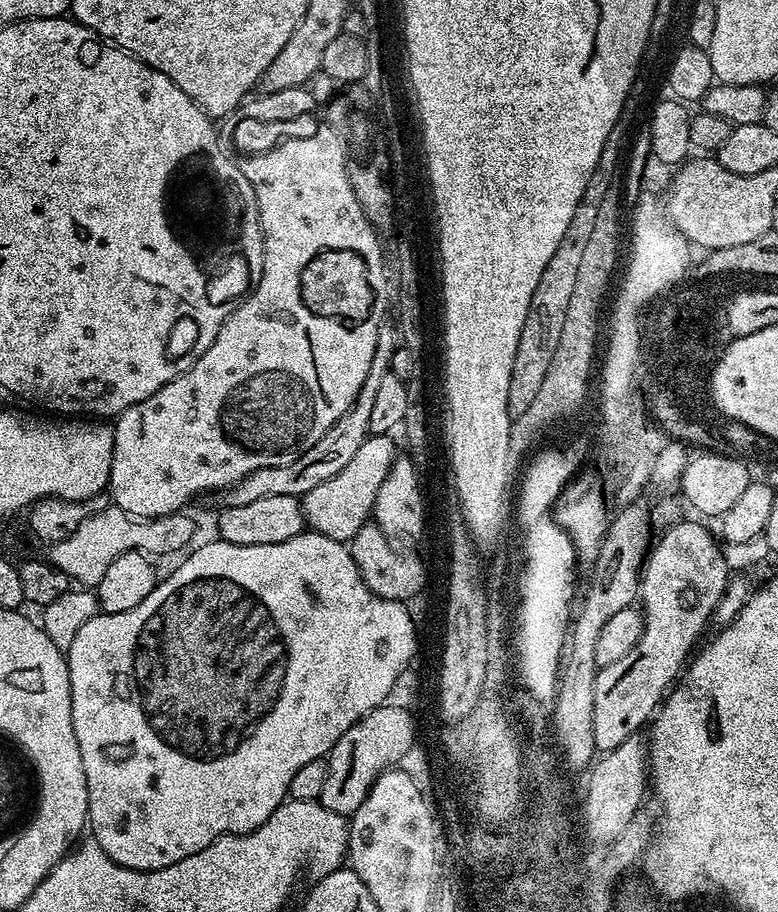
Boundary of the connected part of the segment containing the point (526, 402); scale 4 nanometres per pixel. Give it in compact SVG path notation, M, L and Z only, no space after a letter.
M562 234L562 242L558 242L558 250L554 250L554 258L546 262L546 270L542 270L542 278L532 295L530 310L526 314L526 322L522 322L522 334L518 338L518 350L514 354L514 370L510 378L510 394L508 409L513 418L525 413L533 404L533 399L542 390L550 364L553 361L554 350L558 346L558 338L562 335L563 323L566 319L564 309L574 294L577 281L578 266L581 257L576 258L576 248L582 248L584 253L586 238L582 246L572 246L570 234Z

